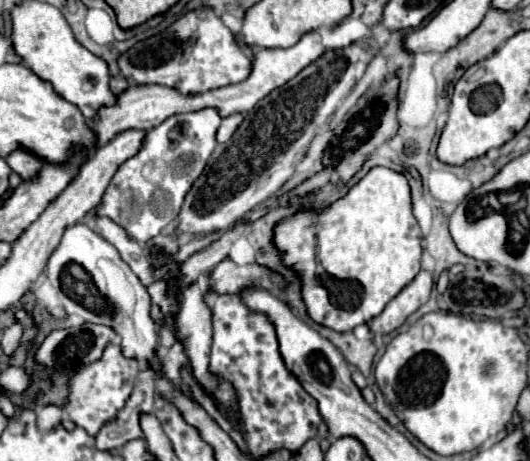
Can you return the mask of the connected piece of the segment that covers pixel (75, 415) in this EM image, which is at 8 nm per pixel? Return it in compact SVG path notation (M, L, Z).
M109 342L103 350L103 356L91 364L79 366L79 370L69 380L69 394L67 402L63 406L67 418L85 428L87 434L95 436L99 432L99 426L103 422L109 422L115 418L117 410L121 410L135 386L135 378L139 374L139 362L135 358L125 358L121 352L121 346L117 342Z

